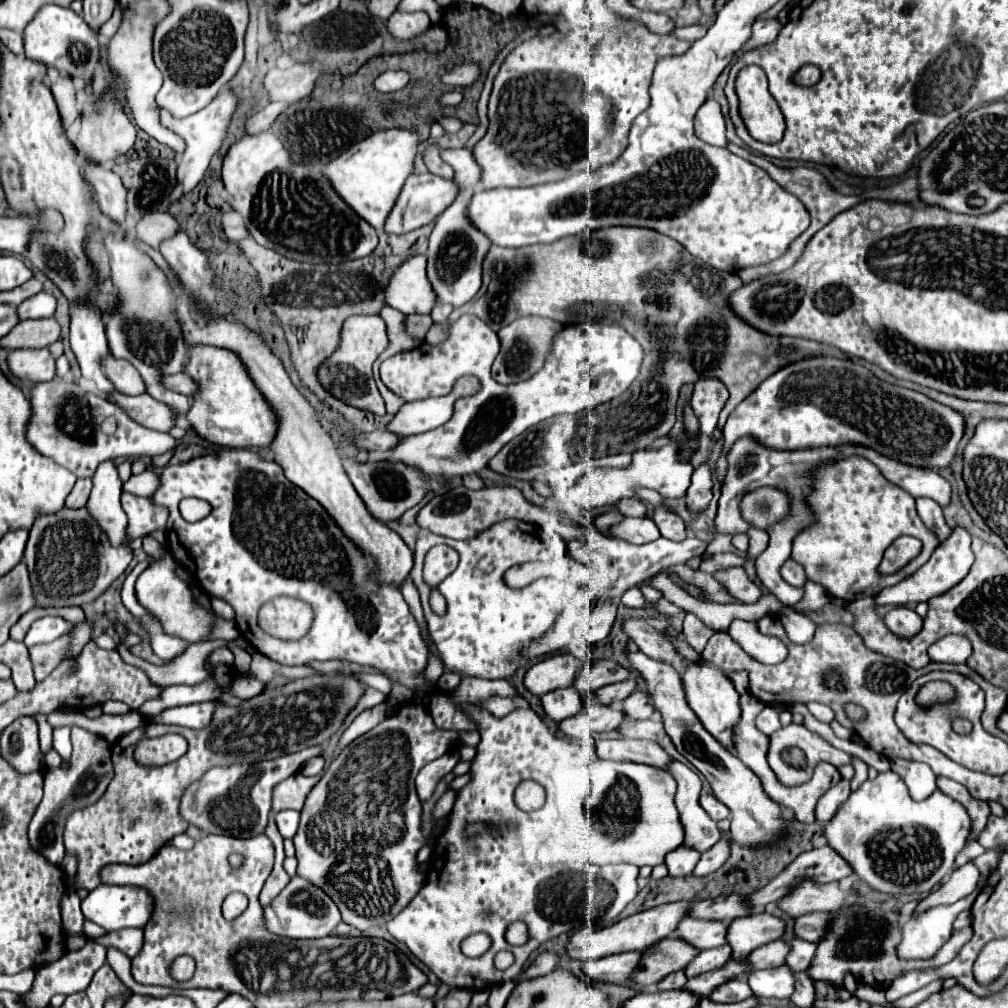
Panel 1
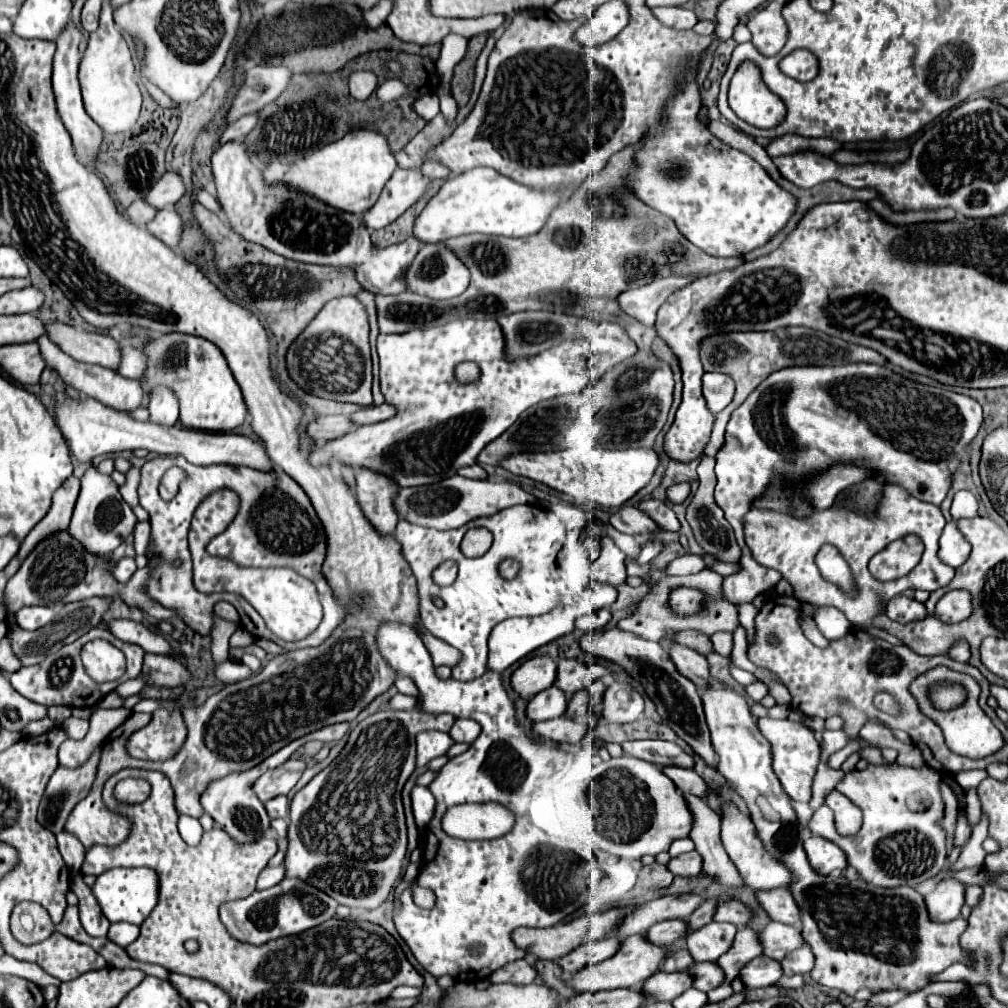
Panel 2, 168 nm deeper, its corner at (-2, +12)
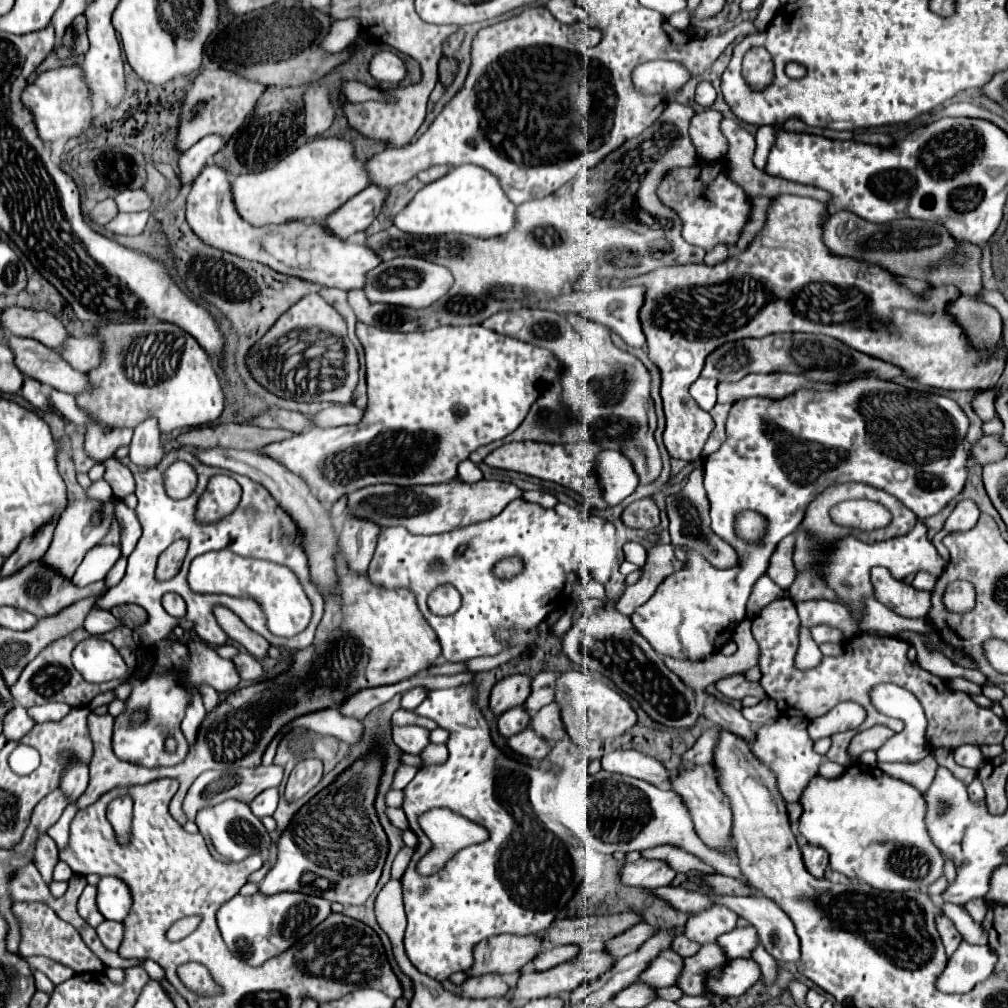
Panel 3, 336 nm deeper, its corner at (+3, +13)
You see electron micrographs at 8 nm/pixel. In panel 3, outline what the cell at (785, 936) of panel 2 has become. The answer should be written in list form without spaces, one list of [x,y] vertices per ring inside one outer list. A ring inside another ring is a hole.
[[[744,926],[744,928],[734,928],[730,934],[718,936],[716,944],[722,948],[726,958],[750,958],[752,950],[758,944],[758,934],[754,926]]]

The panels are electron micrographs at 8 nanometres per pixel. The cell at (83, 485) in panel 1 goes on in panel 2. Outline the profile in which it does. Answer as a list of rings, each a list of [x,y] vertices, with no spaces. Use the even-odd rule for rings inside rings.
[[[71,475],[53,495],[53,505],[49,509],[49,513],[45,515],[43,521],[39,521],[35,525],[35,529],[23,539],[21,549],[19,549],[19,557],[25,559],[27,551],[31,551],[31,547],[35,547],[35,543],[39,543],[39,539],[43,539],[43,535],[47,535],[47,531],[55,531],[55,527],[69,527],[71,515],[73,515],[73,507],[77,503],[77,495],[81,489],[81,479]]]

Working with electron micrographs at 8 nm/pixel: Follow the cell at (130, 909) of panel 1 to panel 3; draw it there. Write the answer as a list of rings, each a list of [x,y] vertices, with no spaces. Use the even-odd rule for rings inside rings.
[[[102,876],[98,882],[98,910],[106,920],[122,922],[130,912],[130,890],[120,878]]]

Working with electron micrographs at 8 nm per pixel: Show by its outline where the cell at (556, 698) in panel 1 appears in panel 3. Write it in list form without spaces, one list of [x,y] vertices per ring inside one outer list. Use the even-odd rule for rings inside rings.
[[[516,706],[498,718],[498,732],[500,732],[500,736],[510,738],[510,736],[522,732],[524,728],[528,728],[528,722],[530,722],[530,714],[526,712],[526,708]]]

